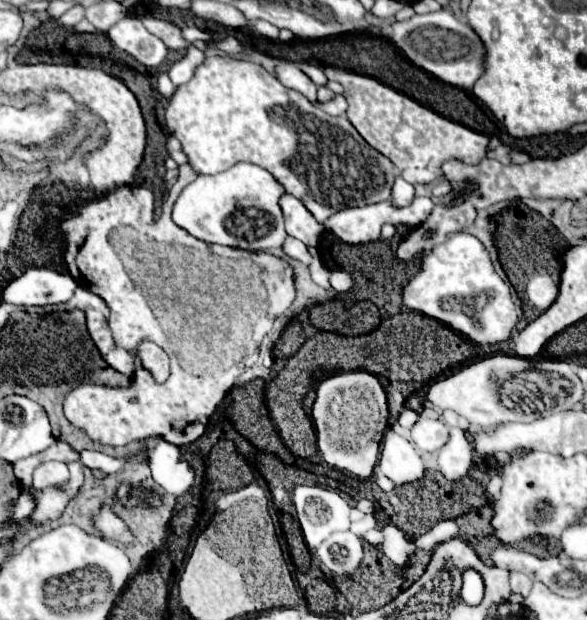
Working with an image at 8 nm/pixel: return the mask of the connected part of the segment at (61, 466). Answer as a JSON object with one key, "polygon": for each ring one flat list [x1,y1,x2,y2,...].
{"polygon":[[46,462,34,470,32,486,44,490,48,486,64,486,68,482,68,466,64,462]]}

